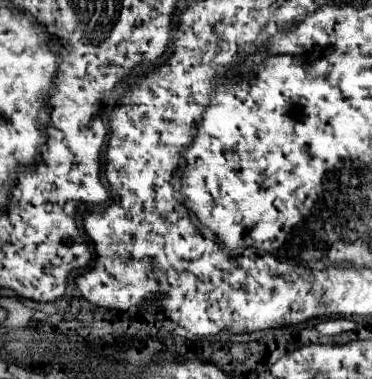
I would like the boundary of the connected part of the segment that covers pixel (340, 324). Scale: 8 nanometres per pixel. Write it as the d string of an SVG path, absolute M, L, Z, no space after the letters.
M331 319L325 323L317 323L315 329L323 335L337 335L341 331L347 331L347 319Z

